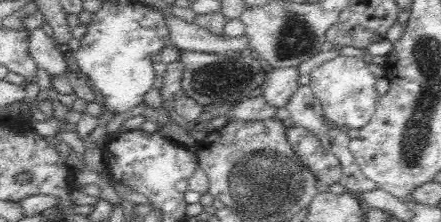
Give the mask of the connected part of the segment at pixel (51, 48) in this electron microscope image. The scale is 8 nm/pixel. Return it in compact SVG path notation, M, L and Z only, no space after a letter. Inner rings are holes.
M44 26L30 30L29 55L36 61L36 65L45 69L50 79L68 77L72 71L69 61L65 60L64 53L53 39L48 29Z

